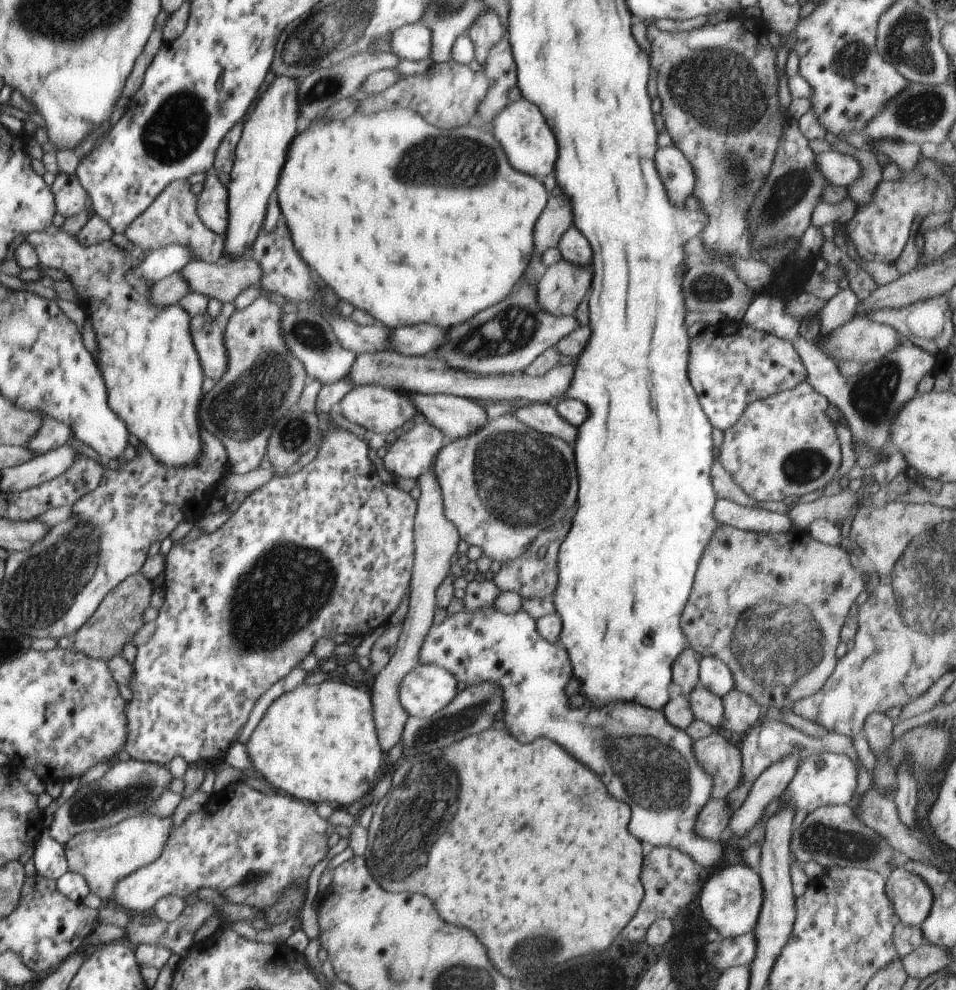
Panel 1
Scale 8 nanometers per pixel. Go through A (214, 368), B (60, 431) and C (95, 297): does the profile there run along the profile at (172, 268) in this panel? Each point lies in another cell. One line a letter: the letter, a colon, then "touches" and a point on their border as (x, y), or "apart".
A: apart
B: apart
C: touches (141, 274)

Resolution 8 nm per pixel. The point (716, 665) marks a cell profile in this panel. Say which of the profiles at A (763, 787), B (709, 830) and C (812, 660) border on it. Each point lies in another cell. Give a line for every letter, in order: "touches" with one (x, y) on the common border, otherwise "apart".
A: apart
B: apart
C: touches (725, 665)

